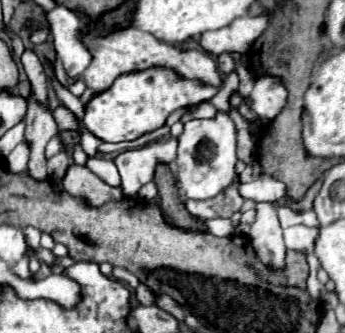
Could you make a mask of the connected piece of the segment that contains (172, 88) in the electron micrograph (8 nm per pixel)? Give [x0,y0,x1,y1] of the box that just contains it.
[47,67,219,159]

